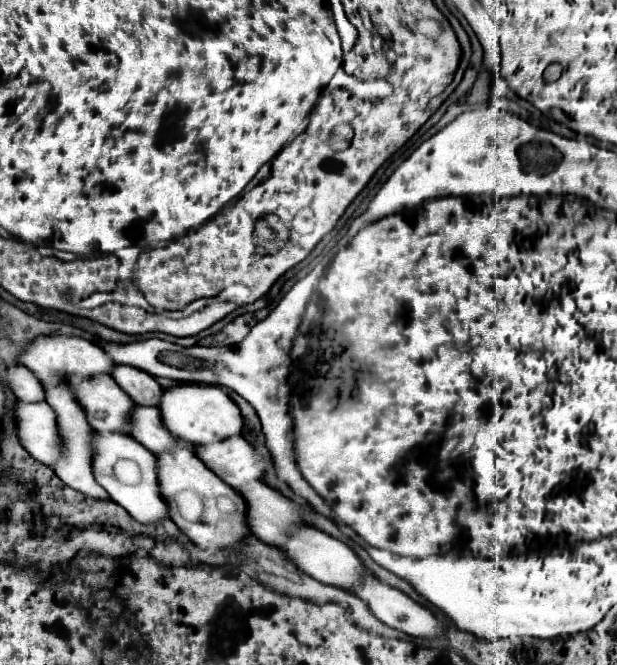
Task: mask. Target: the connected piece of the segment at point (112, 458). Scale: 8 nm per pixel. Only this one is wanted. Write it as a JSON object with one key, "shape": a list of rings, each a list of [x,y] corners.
{"shape":[[[94,432],[94,478],[106,488],[106,492],[110,492],[110,498],[128,510],[138,522],[148,524],[168,518],[166,502],[160,498],[156,480],[154,454],[132,436],[102,436],[102,432]]]}

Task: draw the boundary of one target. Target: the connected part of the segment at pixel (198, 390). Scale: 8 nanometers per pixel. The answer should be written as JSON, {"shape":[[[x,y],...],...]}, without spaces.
{"shape":[[[178,384],[166,388],[162,390],[162,404],[158,404],[158,410],[162,412],[162,422],[166,428],[170,428],[170,432],[174,432],[180,440],[190,440],[192,444],[218,442],[242,432],[240,410],[220,386]]]}

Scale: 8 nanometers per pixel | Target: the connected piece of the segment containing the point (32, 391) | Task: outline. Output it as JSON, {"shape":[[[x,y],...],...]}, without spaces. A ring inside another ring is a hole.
{"shape":[[[24,366],[8,368],[8,372],[4,376],[4,384],[20,400],[30,400],[30,402],[42,402],[44,400],[44,390],[42,390],[40,380]]]}

